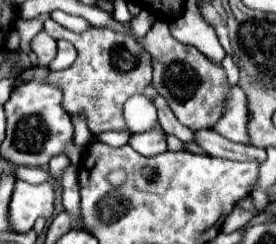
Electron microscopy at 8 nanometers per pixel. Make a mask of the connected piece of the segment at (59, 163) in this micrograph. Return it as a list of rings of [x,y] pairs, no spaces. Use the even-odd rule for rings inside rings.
[[[59,154],[59,156],[51,158],[51,162],[49,162],[49,172],[51,172],[51,176],[53,176],[53,180],[55,180],[57,184],[61,184],[63,172],[65,172],[65,168],[67,168],[69,164],[71,164],[71,162],[69,162],[69,158],[67,158],[65,154]]]

